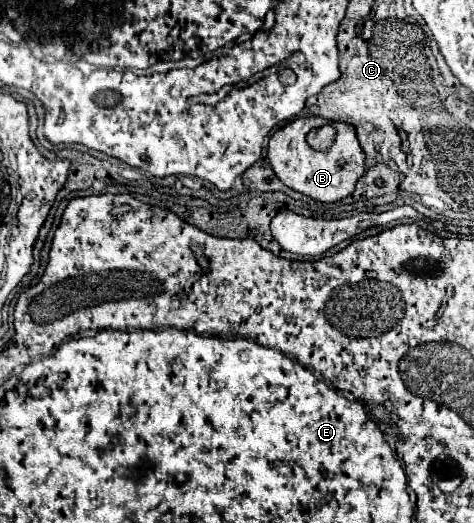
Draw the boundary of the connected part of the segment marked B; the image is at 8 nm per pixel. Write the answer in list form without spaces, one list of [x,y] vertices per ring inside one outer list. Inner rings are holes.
[[[299,117],[293,123],[287,123],[285,127],[277,129],[269,139],[269,161],[275,171],[275,175],[291,189],[321,201],[321,203],[333,203],[353,193],[357,179],[363,175],[365,159],[363,151],[359,147],[355,127],[341,121],[329,121],[329,119],[317,119],[317,117]],[[317,123],[331,123],[337,131],[335,143],[327,151],[313,151],[305,135],[317,127]]]

